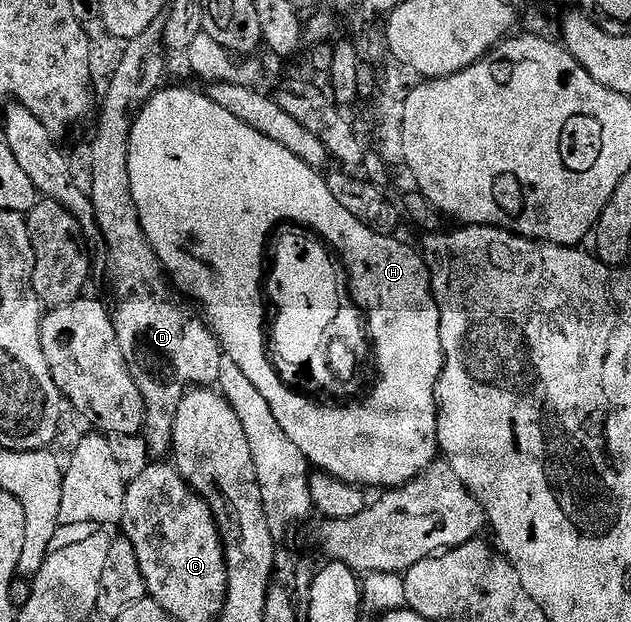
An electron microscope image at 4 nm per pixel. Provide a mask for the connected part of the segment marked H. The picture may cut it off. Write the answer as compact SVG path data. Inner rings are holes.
M167 85L156 91L153 98L139 112L129 137L129 185L133 189L133 201L137 205L143 232L147 234L151 248L163 262L163 269L172 284L188 300L194 301L201 308L207 325L219 340L226 358L237 361L237 369L241 369L241 373L245 373L245 377L249 377L254 387L265 396L265 401L269 401L269 409L273 409L273 417L277 417L281 429L289 433L289 441L293 441L293 445L301 449L301 453L312 468L327 472L345 483L355 484L362 489L399 487L402 483L407 483L413 477L420 475L429 464L436 462L440 454L437 392L439 378L443 372L443 346L439 306L435 294L431 292L431 273L423 262L422 254L416 248L414 251L413 248L406 247L401 240L395 239L396 237L380 235L374 227L357 221L357 217L353 217L353 213L343 208L333 198L333 193L329 193L326 178L315 179L315 175L316 172L309 169L307 164L299 162L293 153L289 153L289 149L285 149L285 145L277 145L277 141L269 141L269 137L257 133L257 129L249 129L245 121L237 121L233 113L221 109L221 105L213 102L210 94L203 92L202 95L201 92L190 91L187 87ZM317 209L319 209L319 247L311 239L293 237L303 233L289 233L289 237L281 241L277 253L277 235L285 235L285 231L281 229L277 231L279 227L277 223L303 223ZM325 255L329 255L331 263L335 263L335 275ZM351 306L355 306L367 318L367 331L371 334L371 347L375 350L376 379L371 392L364 399L355 399L352 403L347 403L348 384L340 379L329 377L329 364L325 353L331 348L332 343L350 351L356 350L355 342L359 339L359 331L355 328L354 317L347 315L347 307Z

